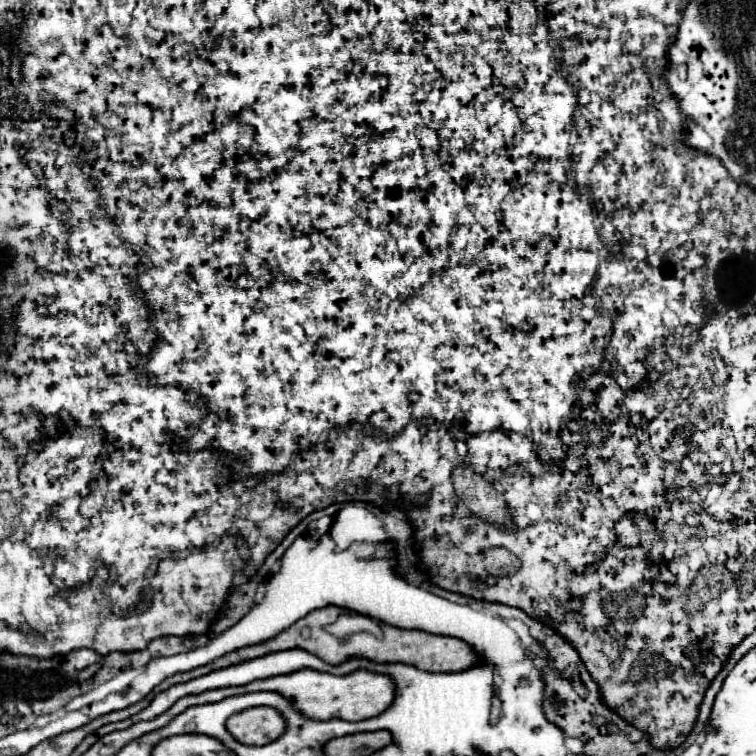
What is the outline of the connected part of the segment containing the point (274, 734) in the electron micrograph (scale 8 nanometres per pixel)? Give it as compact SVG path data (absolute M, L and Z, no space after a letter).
M256 706L230 716L226 726L238 742L250 746L264 746L284 734L286 720L278 710L270 706Z

